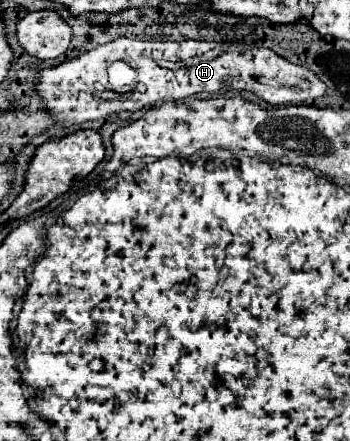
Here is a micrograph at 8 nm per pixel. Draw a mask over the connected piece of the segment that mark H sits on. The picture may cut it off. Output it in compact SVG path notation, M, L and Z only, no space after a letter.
M121 37L115 41L98 45L96 49L68 59L56 67L40 71L36 77L36 93L44 101L44 109L62 127L104 119L122 111L138 111L144 101L122 99L122 93L112 91L108 85L108 67L114 61L134 63L138 83L148 87L148 109L162 101L178 101L196 93L222 93L222 91L250 91L266 103L278 105L310 105L314 99L324 95L326 85L306 67L294 65L284 57L264 47L230 47L228 51L216 51L216 43L200 41L140 41Z

